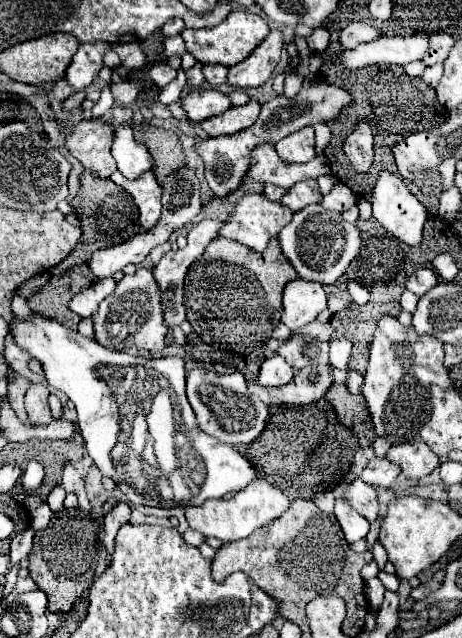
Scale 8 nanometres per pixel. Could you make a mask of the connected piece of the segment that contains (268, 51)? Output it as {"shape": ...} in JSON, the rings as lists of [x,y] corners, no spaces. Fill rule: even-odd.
{"shape":[[[272,29],[250,57],[229,68],[228,83],[238,88],[260,87],[278,65],[282,45],[282,31]]]}

